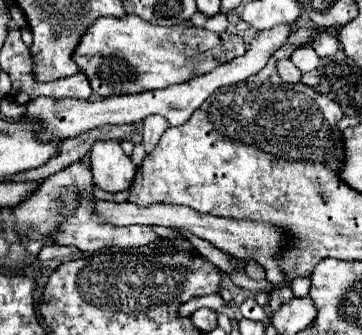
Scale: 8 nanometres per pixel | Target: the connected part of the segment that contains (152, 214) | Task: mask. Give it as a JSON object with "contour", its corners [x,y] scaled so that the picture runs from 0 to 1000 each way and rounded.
{"contour":[[[265,597],[265,633],[298,657],[304,669],[320,675],[359,675],[359,669],[436,669],[436,675],[470,675],[470,681],[514,681],[530,699],[575,716],[586,734],[597,734],[602,746],[641,758],[657,776],[674,782],[713,782],[718,794],[729,794],[746,842],[757,854],[779,854],[785,836],[785,812],[773,812],[773,788],[762,788],[762,740],[773,740],[773,716],[785,704],[773,704],[773,681],[751,681],[751,669],[707,669],[707,663],[685,663],[685,657],[619,657],[602,645],[564,645],[519,615],[475,615],[475,609],[414,609],[414,615],[370,615],[359,603],[282,603]]]}

